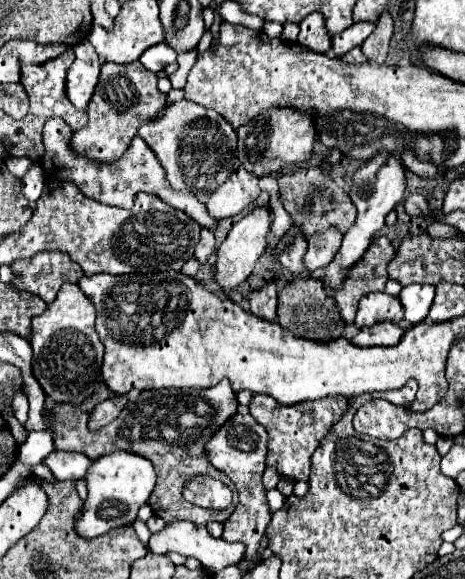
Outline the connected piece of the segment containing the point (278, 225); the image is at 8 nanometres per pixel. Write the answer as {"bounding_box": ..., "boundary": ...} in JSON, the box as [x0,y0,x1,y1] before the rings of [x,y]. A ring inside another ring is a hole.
{"bounding_box":[267,195,291,251],"boundary":[[[273,195],[269,205],[271,205],[271,213],[273,213],[273,225],[271,225],[271,237],[273,239],[267,245],[267,251],[271,251],[271,247],[275,243],[279,243],[279,235],[283,235],[283,231],[287,231],[287,227],[291,225],[291,215],[285,211],[279,195]]]}

